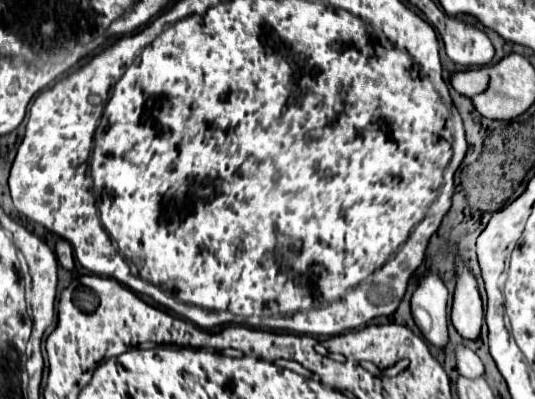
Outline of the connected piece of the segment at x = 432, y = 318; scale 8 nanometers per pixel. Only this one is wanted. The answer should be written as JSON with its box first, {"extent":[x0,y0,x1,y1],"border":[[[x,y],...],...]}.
{"extent":[411,273,449,349],"border":[[[433,273],[425,275],[411,299],[411,313],[415,325],[419,327],[423,337],[437,349],[445,349],[449,343],[447,299],[447,287]]]}

